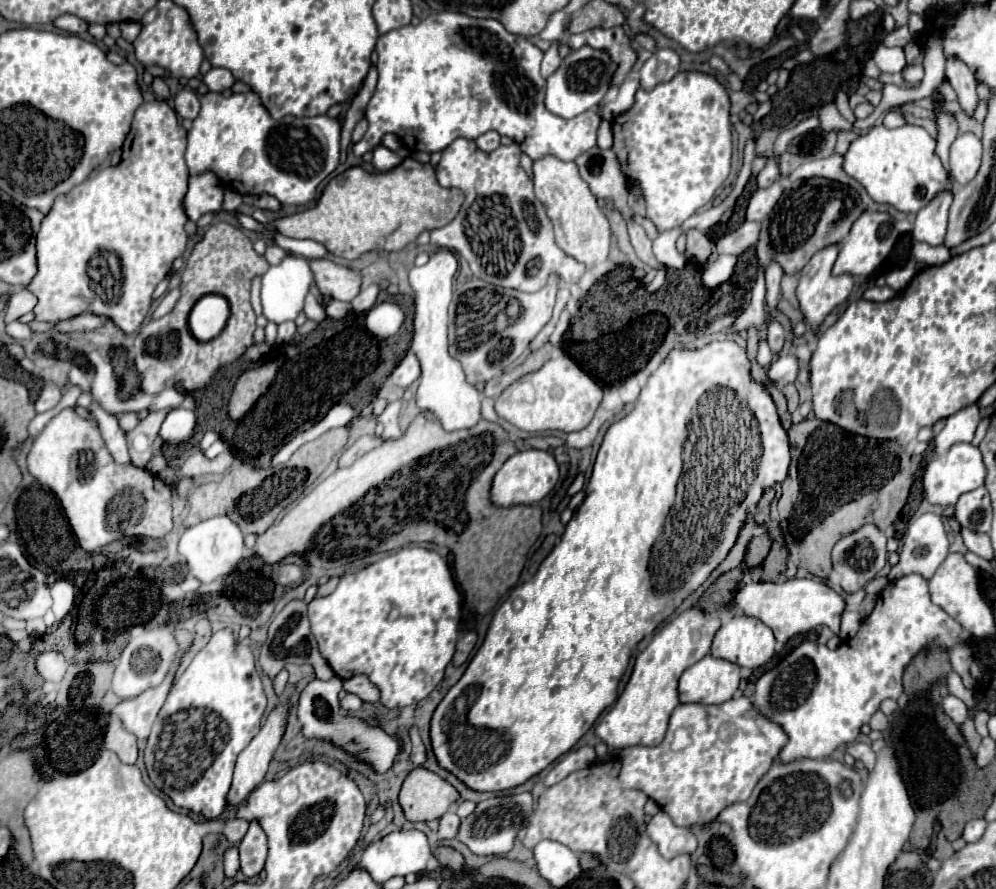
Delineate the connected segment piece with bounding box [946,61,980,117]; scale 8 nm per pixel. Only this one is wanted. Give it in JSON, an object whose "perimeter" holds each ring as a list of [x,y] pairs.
{"perimeter":[[[948,61],[946,63],[946,77],[958,95],[960,107],[964,109],[966,115],[972,117],[978,107],[978,101],[980,101],[976,95],[976,81],[974,81],[972,71],[960,61]]]}

